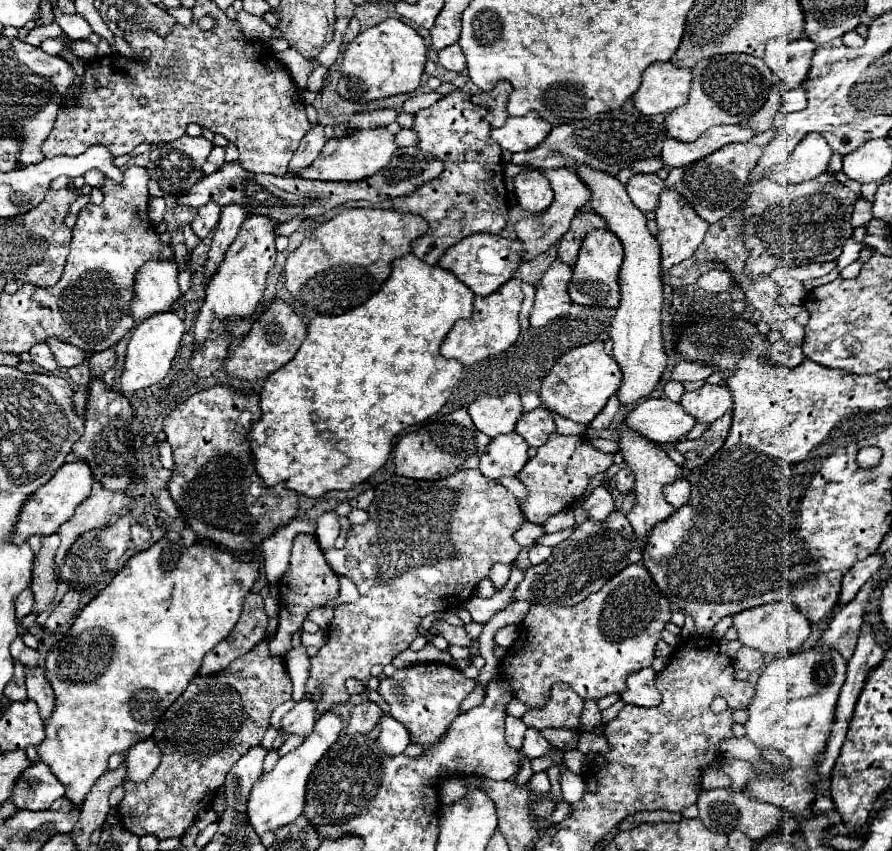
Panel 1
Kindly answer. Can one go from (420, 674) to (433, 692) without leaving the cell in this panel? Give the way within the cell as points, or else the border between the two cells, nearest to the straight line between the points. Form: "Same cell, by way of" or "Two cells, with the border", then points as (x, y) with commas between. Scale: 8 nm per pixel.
Same cell, by way of (427, 684)

